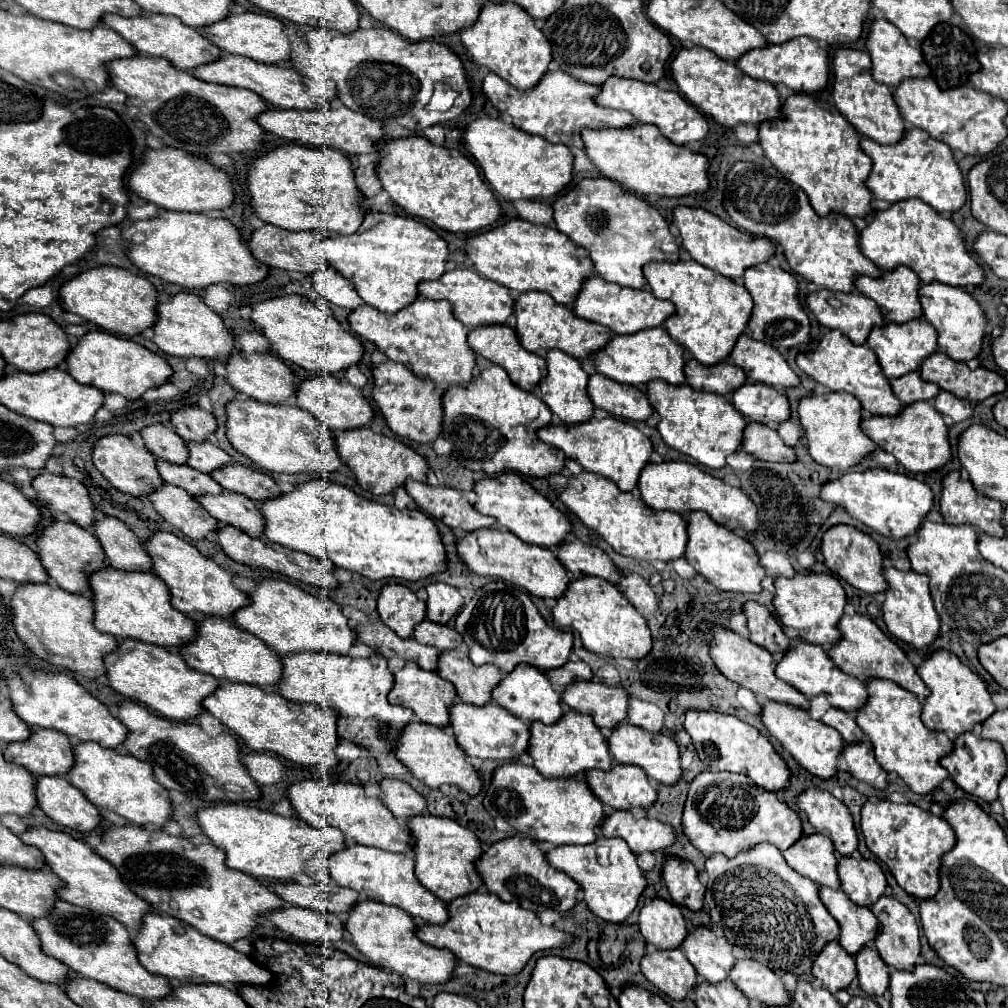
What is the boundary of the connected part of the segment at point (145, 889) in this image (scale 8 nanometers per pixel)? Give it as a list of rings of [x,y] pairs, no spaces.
[[[112,825],[112,827],[104,829],[102,843],[94,851],[100,853],[100,857],[104,857],[108,863],[112,863],[118,869],[118,873],[122,875],[122,881],[140,899],[150,903],[154,913],[166,913],[170,917],[176,917],[176,919],[192,925],[200,933],[220,941],[220,943],[226,943],[226,945],[232,945],[236,939],[248,937],[256,925],[254,919],[260,913],[274,911],[284,905],[284,901],[274,891],[270,891],[264,883],[256,881],[254,877],[250,877],[246,873],[226,867],[224,851],[208,841],[194,845],[192,841],[188,841],[184,837],[168,835],[162,829],[150,829],[150,833],[148,833],[146,827],[138,827],[138,825]]]

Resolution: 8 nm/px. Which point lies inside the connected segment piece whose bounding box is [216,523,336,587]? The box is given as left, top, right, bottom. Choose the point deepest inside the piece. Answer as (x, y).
(235, 543)

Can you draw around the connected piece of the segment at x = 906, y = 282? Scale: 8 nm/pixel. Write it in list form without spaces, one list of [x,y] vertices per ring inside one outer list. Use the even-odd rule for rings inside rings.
[[[908,267],[884,271],[880,277],[856,277],[854,289],[876,301],[886,321],[904,323],[922,315],[918,301],[918,275]]]

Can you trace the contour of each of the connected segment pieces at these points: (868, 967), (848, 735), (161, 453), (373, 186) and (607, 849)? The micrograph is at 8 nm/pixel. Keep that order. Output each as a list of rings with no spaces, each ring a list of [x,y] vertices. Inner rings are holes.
[[[868,945],[864,947],[864,951],[860,951],[860,955],[854,957],[856,959],[856,969],[858,969],[858,981],[860,987],[868,993],[868,995],[884,995],[884,991],[888,989],[888,977],[890,977],[890,967],[880,959],[878,951]]]
[[[830,707],[830,709],[826,711],[826,715],[822,717],[822,721],[824,721],[826,725],[832,725],[832,727],[842,735],[842,739],[844,739],[846,743],[854,743],[854,741],[864,739],[862,729],[856,725],[854,717],[852,717],[848,711],[840,711],[840,709],[836,709],[836,707]]]
[[[162,423],[144,427],[140,431],[144,445],[150,453],[154,453],[160,459],[166,459],[170,463],[182,465],[188,459],[188,449],[184,445],[184,439],[180,439],[180,435],[176,435],[174,429],[164,427]]]
[[[374,165],[358,167],[354,171],[354,179],[356,179],[356,185],[360,187],[360,193],[366,195],[366,197],[374,197],[374,195],[378,195],[382,191],[380,179],[374,173]]]
[[[620,837],[596,839],[588,845],[564,845],[546,853],[548,863],[558,871],[572,877],[584,891],[584,901],[588,909],[610,923],[622,923],[638,905],[638,899],[646,887],[642,869],[636,863],[634,853],[628,849],[626,841]]]

